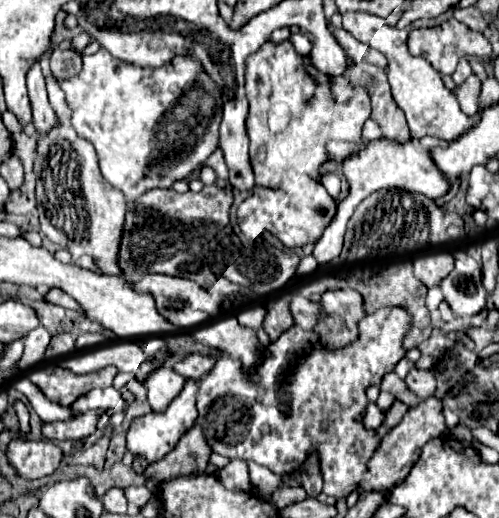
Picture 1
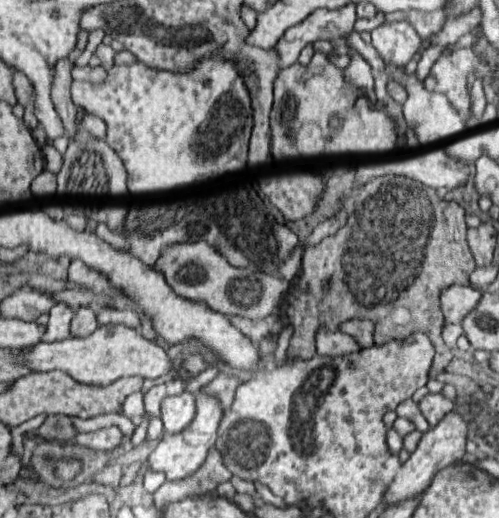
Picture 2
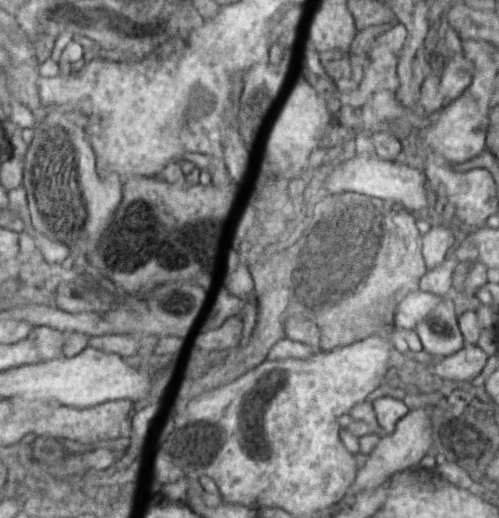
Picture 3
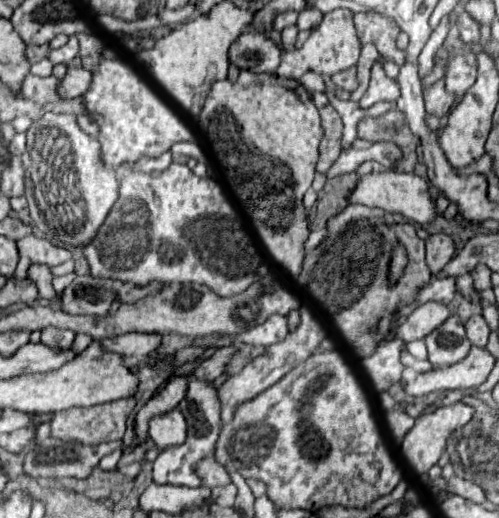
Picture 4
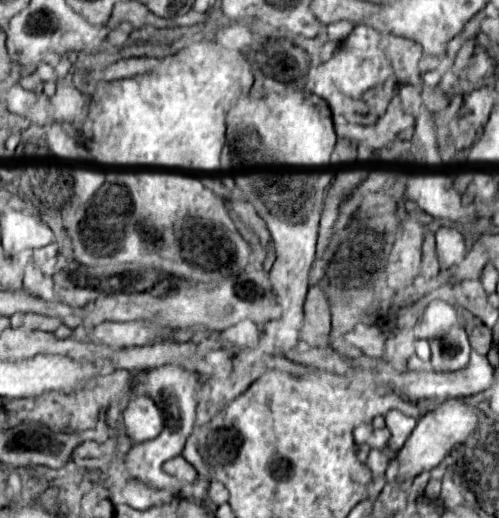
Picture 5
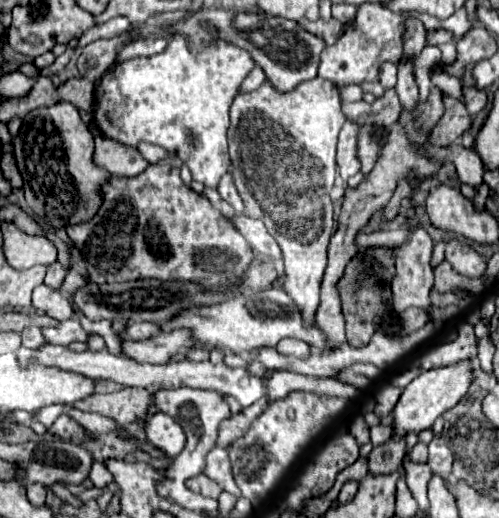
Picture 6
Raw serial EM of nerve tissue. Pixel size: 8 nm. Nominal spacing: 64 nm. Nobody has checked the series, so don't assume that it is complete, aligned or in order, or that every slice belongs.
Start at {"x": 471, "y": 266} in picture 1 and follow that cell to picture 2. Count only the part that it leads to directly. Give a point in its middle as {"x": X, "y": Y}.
{"x": 485, "y": 327}

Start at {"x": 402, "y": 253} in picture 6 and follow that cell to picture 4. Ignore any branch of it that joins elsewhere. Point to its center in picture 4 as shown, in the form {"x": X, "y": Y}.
{"x": 399, "y": 262}

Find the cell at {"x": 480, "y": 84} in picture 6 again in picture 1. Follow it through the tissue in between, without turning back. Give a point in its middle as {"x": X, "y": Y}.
{"x": 492, "y": 91}

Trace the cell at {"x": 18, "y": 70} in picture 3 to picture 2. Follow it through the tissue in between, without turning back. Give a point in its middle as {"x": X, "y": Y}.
{"x": 67, "y": 110}

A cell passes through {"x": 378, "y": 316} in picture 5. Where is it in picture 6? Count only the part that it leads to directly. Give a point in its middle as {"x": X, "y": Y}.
{"x": 365, "y": 289}

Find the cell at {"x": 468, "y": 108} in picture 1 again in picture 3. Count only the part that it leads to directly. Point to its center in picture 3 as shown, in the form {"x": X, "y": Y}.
{"x": 432, "y": 101}

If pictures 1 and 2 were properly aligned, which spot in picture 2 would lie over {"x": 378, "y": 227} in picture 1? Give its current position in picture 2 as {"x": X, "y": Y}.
{"x": 379, "y": 209}

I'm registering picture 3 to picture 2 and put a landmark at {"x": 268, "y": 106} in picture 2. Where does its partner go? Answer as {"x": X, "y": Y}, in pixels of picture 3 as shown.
{"x": 237, "y": 92}

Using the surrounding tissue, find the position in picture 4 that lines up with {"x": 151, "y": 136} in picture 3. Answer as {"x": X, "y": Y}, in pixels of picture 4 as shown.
{"x": 148, "y": 131}

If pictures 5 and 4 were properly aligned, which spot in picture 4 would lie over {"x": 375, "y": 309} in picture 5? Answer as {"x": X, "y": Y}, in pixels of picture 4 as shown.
{"x": 365, "y": 320}

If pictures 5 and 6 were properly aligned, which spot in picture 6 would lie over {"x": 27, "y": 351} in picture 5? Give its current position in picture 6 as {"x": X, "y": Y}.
{"x": 38, "y": 364}

